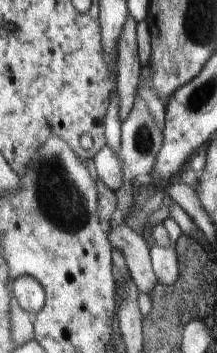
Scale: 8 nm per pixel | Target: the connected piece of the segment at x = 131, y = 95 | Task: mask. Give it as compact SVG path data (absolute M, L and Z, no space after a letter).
M127 16L116 45L118 56L115 96L117 96L117 104L119 104L121 122L126 119L131 108L133 108L138 92L137 84L139 84L140 73L143 69L139 62L136 27L137 22L133 19L133 16Z

